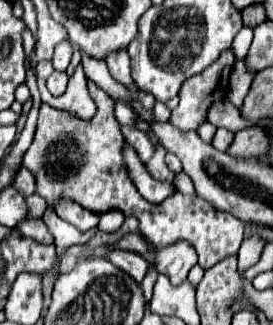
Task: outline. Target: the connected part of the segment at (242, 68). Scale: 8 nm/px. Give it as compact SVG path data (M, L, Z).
M240 59L236 65L234 65L234 71L230 75L228 98L232 104L240 109L244 101L244 95L248 93L248 87L254 79L254 71L248 69L246 65L246 59Z

